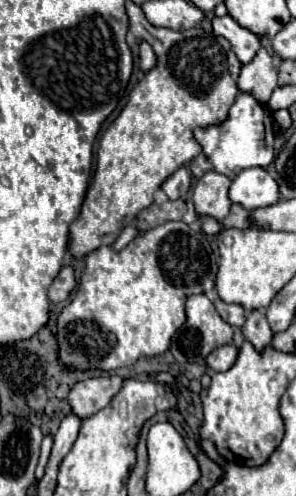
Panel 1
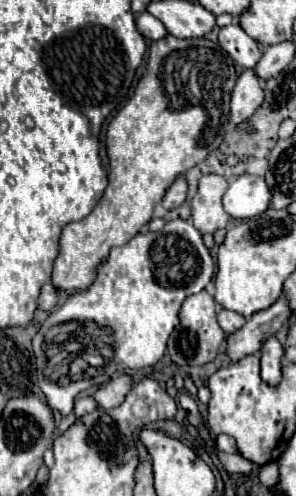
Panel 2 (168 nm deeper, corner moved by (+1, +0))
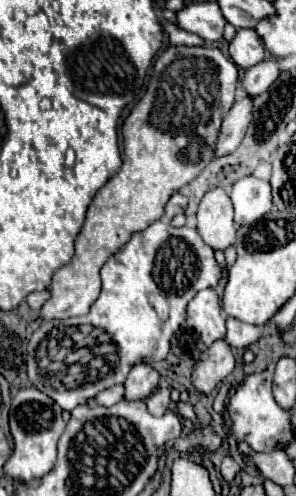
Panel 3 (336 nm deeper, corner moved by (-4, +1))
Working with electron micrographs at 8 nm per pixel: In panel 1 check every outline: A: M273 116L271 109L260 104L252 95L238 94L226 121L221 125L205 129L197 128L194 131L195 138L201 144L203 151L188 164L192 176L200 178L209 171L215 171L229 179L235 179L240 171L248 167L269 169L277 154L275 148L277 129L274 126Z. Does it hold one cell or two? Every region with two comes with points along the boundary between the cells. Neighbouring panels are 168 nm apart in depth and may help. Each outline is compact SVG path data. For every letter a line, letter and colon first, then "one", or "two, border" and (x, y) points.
A: one

